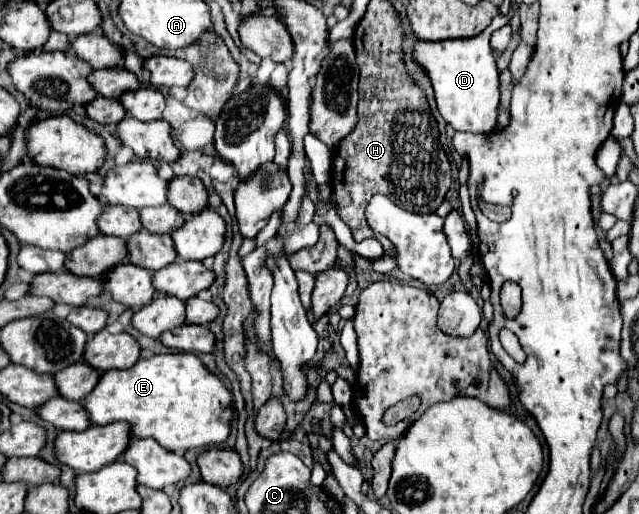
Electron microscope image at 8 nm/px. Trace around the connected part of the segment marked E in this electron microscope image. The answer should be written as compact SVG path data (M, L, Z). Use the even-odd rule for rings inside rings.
M188 352L138 360L130 370L106 370L90 396L86 396L84 406L92 424L104 426L124 420L132 426L136 438L154 438L172 452L224 444L234 416L232 392L196 354Z

